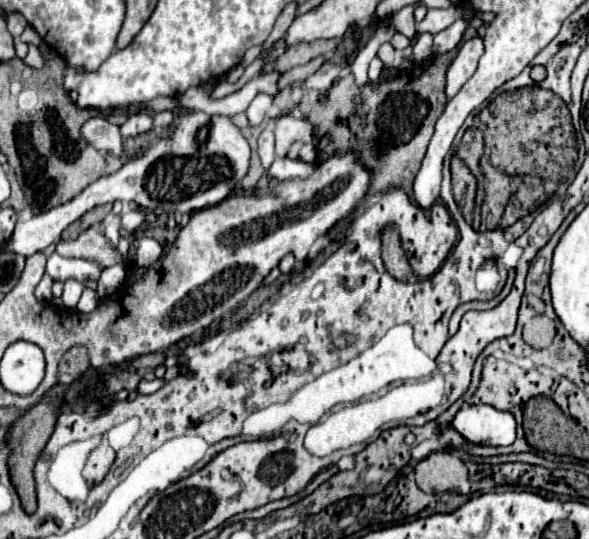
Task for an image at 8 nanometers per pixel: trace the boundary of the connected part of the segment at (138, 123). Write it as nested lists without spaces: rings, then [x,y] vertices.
[[[137,112],[137,114],[131,114],[127,118],[127,122],[121,126],[121,136],[123,138],[129,138],[129,136],[137,136],[137,134],[143,134],[147,130],[151,130],[153,122],[151,122],[151,116],[145,114],[145,112]]]

